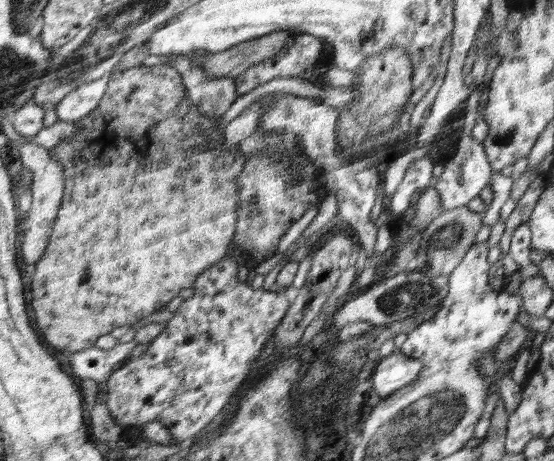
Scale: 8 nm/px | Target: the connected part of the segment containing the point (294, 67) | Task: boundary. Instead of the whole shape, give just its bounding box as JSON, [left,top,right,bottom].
[235,32,324,96]

